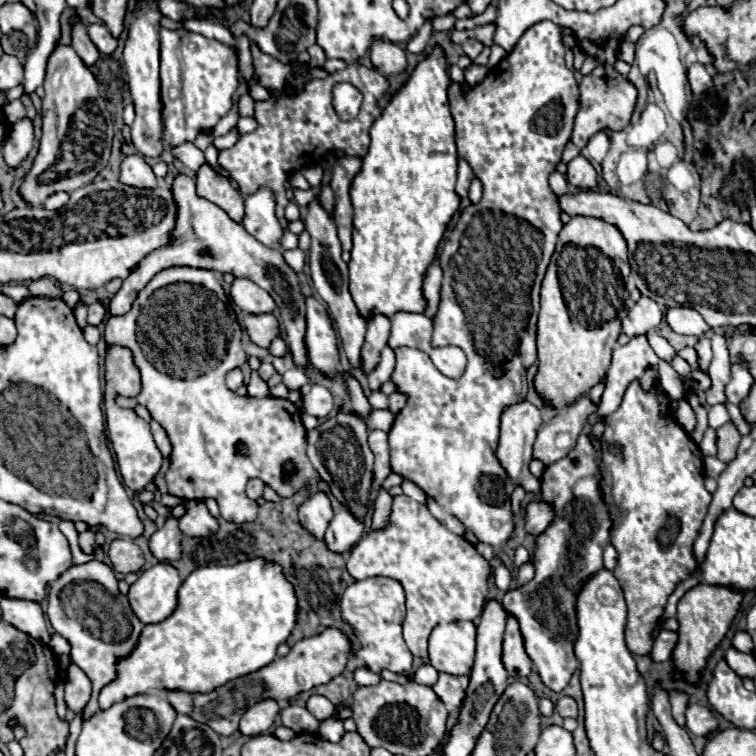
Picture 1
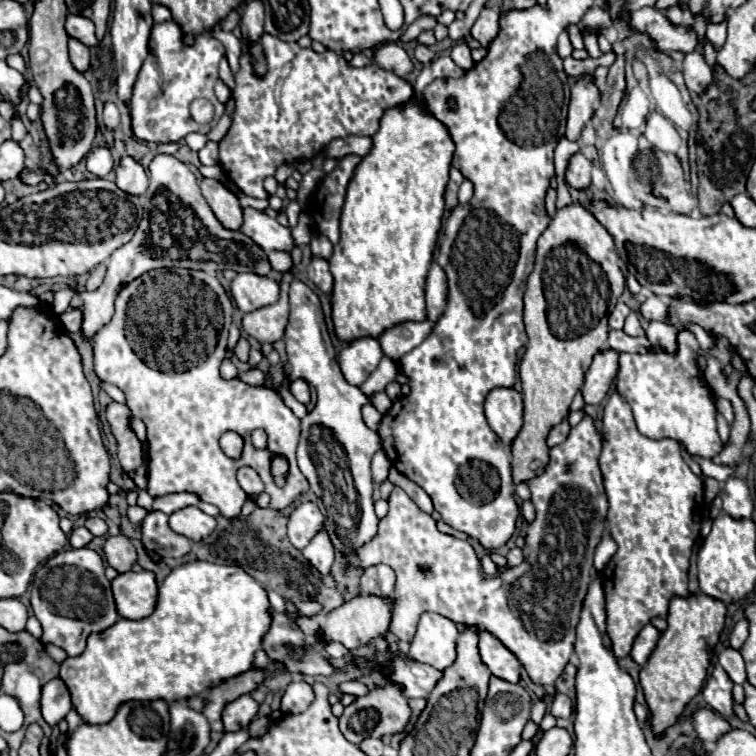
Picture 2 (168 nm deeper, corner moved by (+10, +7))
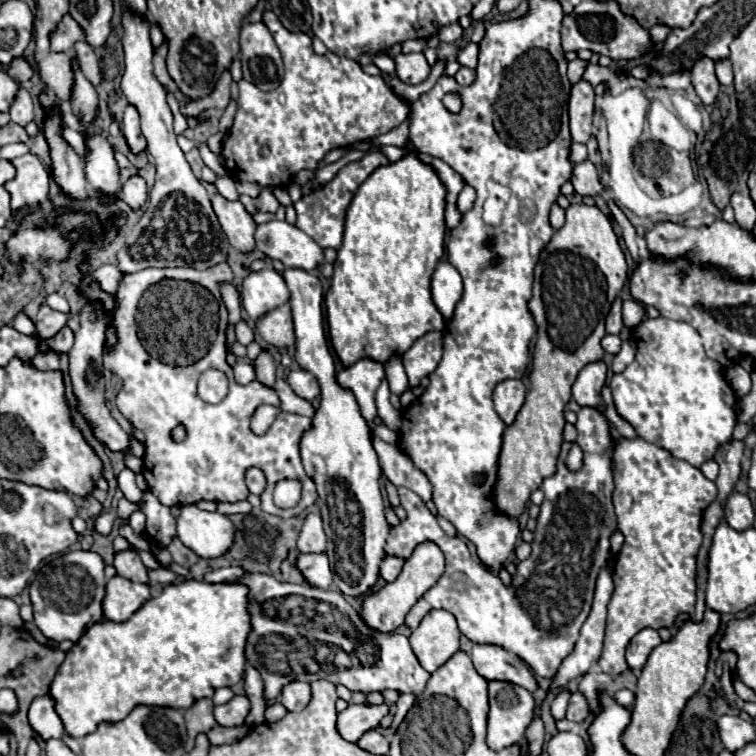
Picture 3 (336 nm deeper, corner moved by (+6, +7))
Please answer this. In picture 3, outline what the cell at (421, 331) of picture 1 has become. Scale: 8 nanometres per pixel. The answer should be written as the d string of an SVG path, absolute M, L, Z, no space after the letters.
M392 356L384 364L384 370L386 370L386 380L390 384L390 392L400 396L402 390L406 390L406 386L408 386L408 378L406 378L406 372L404 372L400 356Z

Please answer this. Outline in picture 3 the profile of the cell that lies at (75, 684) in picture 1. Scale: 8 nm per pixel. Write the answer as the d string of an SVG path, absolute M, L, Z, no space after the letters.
M50 696L36 698L30 708L28 708L28 722L32 730L42 736L44 740L50 738L60 738L64 734L62 730L62 720L58 718L54 710L54 700Z

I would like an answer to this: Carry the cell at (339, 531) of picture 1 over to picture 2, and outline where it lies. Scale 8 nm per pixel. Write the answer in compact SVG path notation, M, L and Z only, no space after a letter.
M326 528L318 530L318 534L310 540L310 544L302 550L302 554L306 554L306 558L310 560L310 564L320 570L322 574L328 574L330 572L330 566L334 562L334 544L326 532Z

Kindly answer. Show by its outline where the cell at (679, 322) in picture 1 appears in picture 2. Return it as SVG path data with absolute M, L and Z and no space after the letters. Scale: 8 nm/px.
M650 296L650 298L640 306L640 312L642 312L642 316L648 318L648 320L666 322L666 320L670 318L670 314L668 314L668 300L658 298L658 296Z

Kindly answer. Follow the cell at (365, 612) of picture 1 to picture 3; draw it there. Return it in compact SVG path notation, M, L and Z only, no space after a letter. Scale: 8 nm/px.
M386 556L384 562L382 562L382 566L380 566L380 576L386 582L394 582L398 578L402 566L404 566L404 560L402 558L398 558L398 556Z

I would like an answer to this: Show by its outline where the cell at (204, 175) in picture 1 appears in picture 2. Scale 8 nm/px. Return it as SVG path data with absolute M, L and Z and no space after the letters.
M202 178L200 182L202 196L210 204L216 218L230 230L238 230L242 226L242 206L238 204L238 198L218 180L214 178Z

